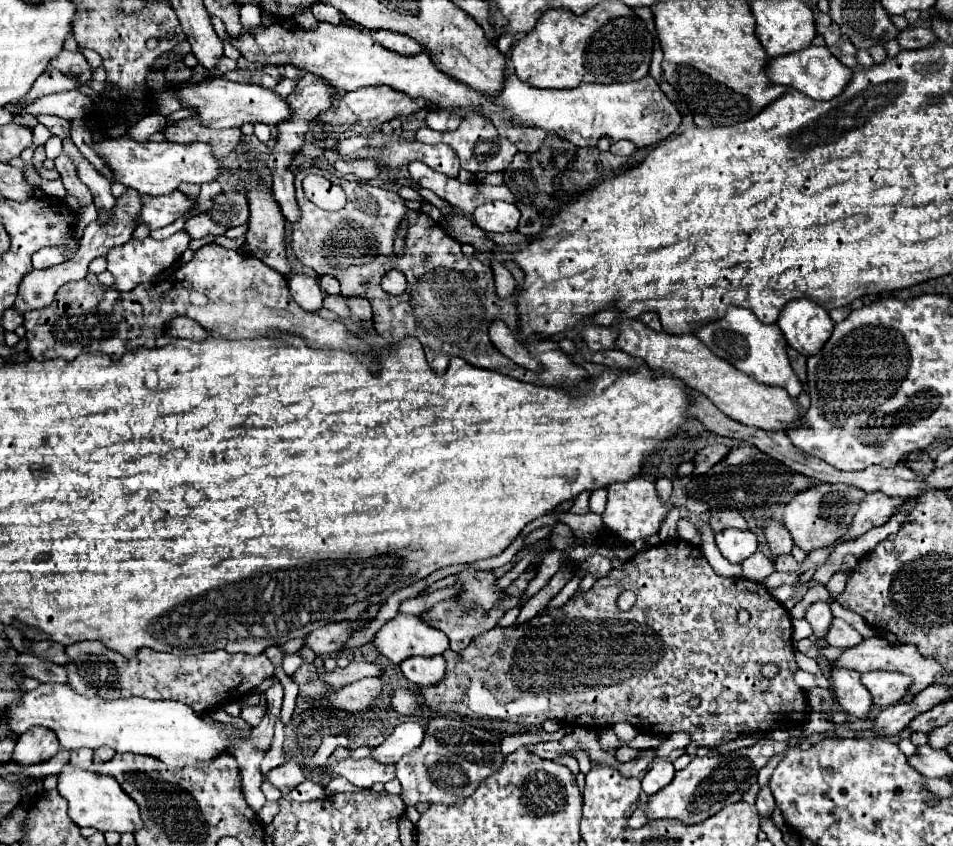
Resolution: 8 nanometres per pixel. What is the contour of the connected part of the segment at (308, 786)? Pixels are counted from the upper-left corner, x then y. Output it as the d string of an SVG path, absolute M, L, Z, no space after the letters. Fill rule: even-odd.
M304 781L304 783L300 783L294 791L290 791L288 793L294 801L316 801L316 799L322 799L322 797L326 797L326 793L324 793L324 787L320 787L320 785L316 785L314 781Z

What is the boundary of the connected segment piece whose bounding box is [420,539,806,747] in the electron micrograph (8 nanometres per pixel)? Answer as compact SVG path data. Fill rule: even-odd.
M668 539L656 547L642 549L630 561L624 563L624 569L612 569L606 577L598 579L588 589L588 593L576 593L566 605L552 609L552 611L538 613L534 619L530 619L526 623L512 625L512 627L494 627L490 631L484 631L464 651L460 651L460 653L448 651L444 657L448 663L444 681L440 681L440 685L434 685L432 689L422 689L422 693L420 693L424 697L424 703L428 705L428 709L438 715L462 715L462 717L472 715L476 719L502 719L502 721L520 723L524 727L540 727L546 719L556 719L556 721L572 725L572 727L606 729L618 721L626 721L626 723L632 723L636 727L636 731L642 735L664 735L666 737L666 735L678 733L678 731L688 731L692 735L692 741L698 743L700 747L722 743L722 737L726 733L760 733L760 731L772 731L778 727L780 729L798 727L798 725L802 725L802 721L806 717L806 697L802 695L804 691L798 685L794 685L794 673L796 673L798 665L796 665L794 651L792 651L792 621L790 621L790 615L784 609L784 605L778 603L768 593L768 589L758 581L750 581L744 577L738 579L738 577L716 575L714 569L704 559L704 555L700 553L700 547L694 547L694 545L690 547L690 543L682 541L682 539ZM626 589L636 593L636 603L630 611L620 611L616 605L616 599ZM740 609L746 609L750 613L748 625L738 623ZM770 661L780 665L780 673L772 681L762 677L762 673L760 673L762 665L770 663ZM690 697L702 699L700 709L692 709L688 705Z

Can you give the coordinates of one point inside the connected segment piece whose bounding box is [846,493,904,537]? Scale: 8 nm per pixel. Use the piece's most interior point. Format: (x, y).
(877, 508)

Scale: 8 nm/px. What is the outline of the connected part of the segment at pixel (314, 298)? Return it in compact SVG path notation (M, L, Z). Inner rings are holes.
M294 275L288 279L288 289L294 297L294 301L308 313L316 313L318 309L322 309L322 289L318 287L318 283L312 277L304 277L304 275Z

